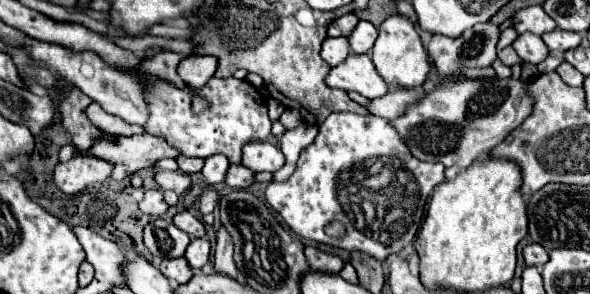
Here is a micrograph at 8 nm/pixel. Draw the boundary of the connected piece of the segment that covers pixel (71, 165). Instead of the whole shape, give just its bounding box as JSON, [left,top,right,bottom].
[54,153,112,193]

